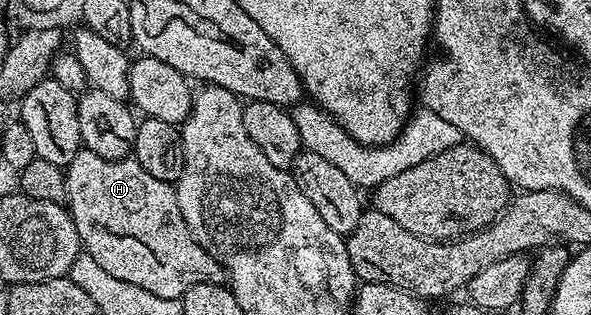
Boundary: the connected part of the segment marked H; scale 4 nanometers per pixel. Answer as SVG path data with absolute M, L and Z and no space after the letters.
M83 148L66 165L64 173L64 202L76 224L83 251L90 254L109 276L144 288L154 296L176 299L182 299L184 292L188 292L188 288L196 288L196 284L223 281L222 265L195 240L188 224L184 224L184 216L178 207L177 189L171 183L156 180L156 176L144 172L133 156L109 162L96 156L96 152Z

